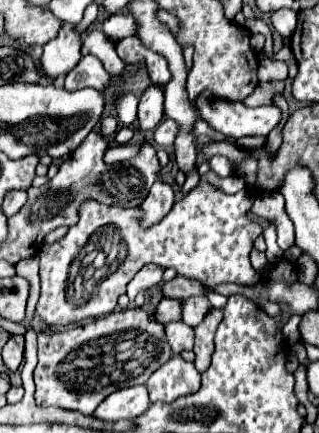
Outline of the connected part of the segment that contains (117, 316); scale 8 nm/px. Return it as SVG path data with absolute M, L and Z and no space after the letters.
M141 309L113 311L71 331L39 335L39 363L35 367L35 401L41 407L61 407L93 415L95 407L113 391L141 385L149 375L171 357L165 343L163 325L155 323L153 313Z

